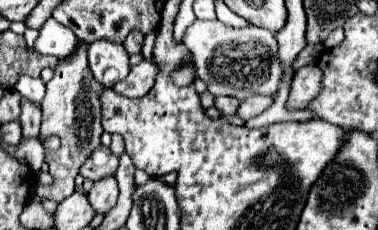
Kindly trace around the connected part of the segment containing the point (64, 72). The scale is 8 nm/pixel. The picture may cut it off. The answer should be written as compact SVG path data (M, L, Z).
M80 40L78 50L74 50L70 58L64 58L58 62L58 66L54 68L54 78L46 84L46 96L42 102L42 138L56 134L62 138L62 146L56 152L46 156L46 164L50 166L50 174L54 182L50 186L36 184L32 188L30 198L40 202L46 198L54 202L62 202L64 198L68 198L74 192L74 178L82 162L86 160L86 154L90 154L90 150L100 146L100 134L104 132L100 94L104 88L100 86L100 82L94 80L88 68L86 50L88 50L88 44Z

